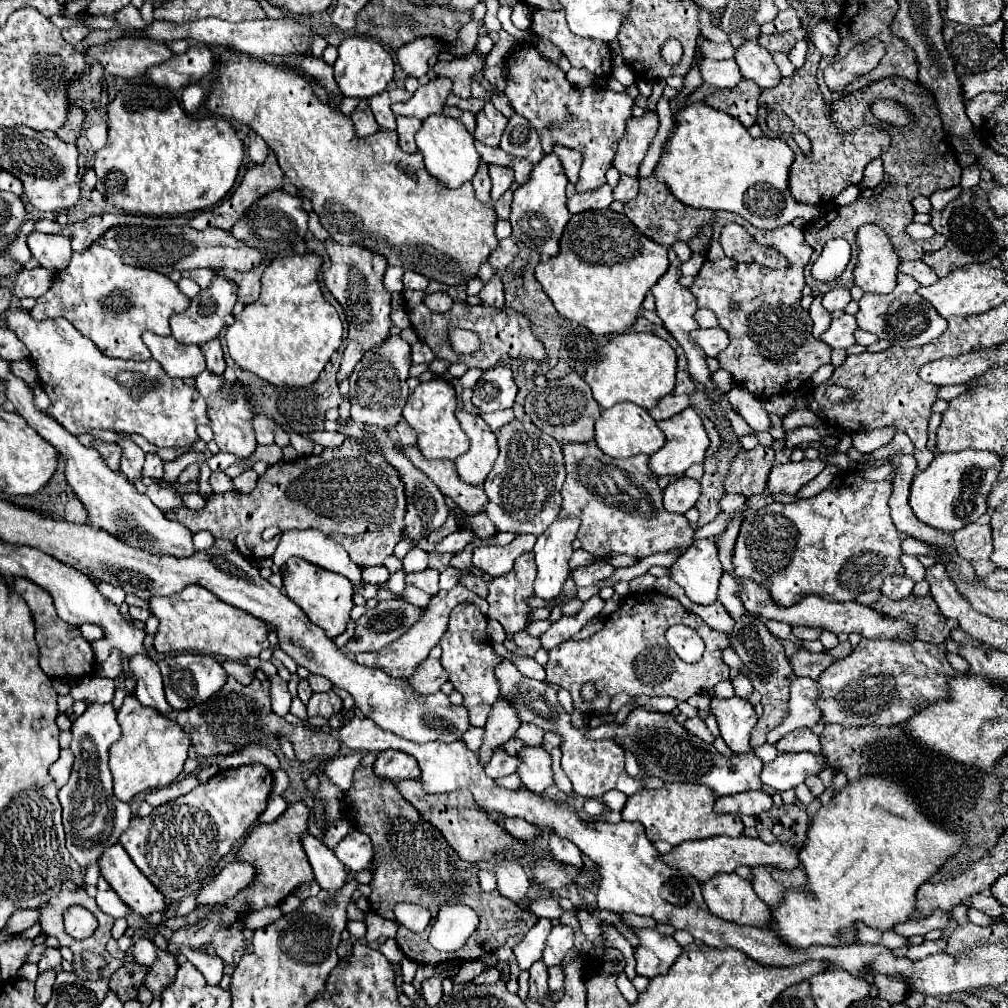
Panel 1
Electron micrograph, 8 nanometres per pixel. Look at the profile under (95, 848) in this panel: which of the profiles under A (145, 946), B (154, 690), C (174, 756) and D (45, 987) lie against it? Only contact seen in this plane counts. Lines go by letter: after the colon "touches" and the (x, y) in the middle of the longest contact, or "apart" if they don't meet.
A: apart
B: apart
C: touches (108, 764)
D: apart

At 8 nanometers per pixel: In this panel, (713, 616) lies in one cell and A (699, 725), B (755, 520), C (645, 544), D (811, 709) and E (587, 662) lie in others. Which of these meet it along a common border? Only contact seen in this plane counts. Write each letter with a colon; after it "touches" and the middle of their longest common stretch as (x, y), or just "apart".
A: apart
B: apart
C: apart
D: apart
E: touches (704, 621)

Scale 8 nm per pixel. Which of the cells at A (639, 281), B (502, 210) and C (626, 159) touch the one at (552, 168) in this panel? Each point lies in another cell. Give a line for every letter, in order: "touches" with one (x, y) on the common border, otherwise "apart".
A: touches (559, 239)
B: touches (510, 205)
C: apart

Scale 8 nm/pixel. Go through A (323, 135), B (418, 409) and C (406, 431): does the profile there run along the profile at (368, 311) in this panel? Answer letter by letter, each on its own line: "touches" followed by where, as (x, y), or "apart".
A: touches (363, 246)
B: apart
C: apart

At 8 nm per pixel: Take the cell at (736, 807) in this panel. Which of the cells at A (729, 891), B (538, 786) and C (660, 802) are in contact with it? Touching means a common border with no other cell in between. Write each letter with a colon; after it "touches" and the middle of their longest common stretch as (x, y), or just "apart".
A: apart
B: apart
C: touches (723, 813)

